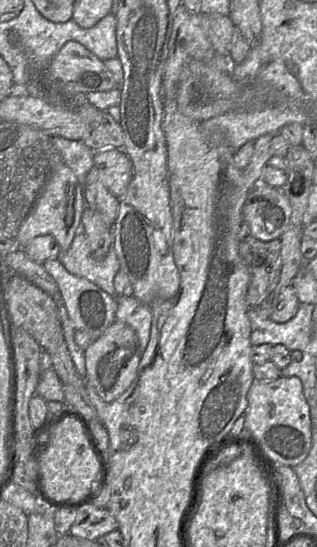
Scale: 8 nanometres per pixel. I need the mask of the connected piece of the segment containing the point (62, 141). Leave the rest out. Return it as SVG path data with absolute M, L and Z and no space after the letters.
M51 137L52 144L60 154L63 163L77 176L82 185L89 171L94 167L95 151L81 140Z

